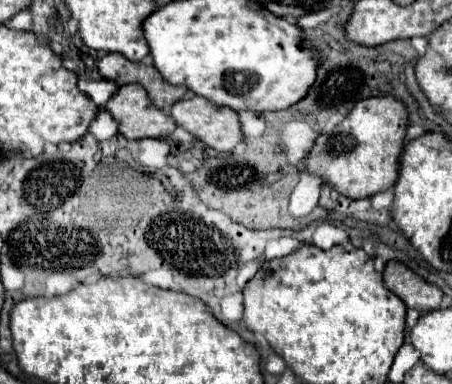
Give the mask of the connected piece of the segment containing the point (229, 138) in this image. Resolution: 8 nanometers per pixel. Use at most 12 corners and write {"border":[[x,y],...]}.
{"border":[[200,96],[168,114],[216,152],[242,140],[238,114]]}

